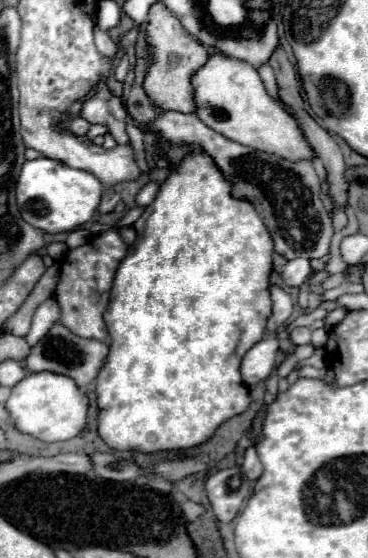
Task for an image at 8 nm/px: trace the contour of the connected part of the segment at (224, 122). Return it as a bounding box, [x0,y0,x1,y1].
[191,54,313,160]

